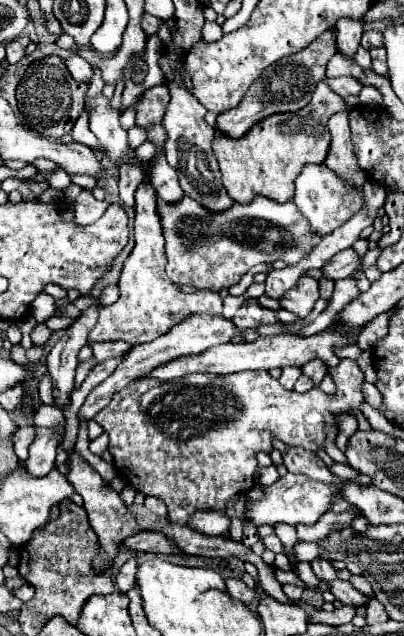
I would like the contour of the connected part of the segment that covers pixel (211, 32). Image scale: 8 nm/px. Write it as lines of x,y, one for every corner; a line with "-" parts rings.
206,22
202,28
202,40
204,42
216,42
218,38
222,38
222,28
216,22

